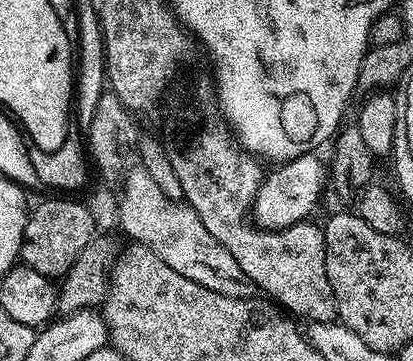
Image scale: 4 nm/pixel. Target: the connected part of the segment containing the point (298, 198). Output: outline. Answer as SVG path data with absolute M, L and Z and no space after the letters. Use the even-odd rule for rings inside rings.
M302 153L286 158L273 172L266 174L261 188L253 198L251 219L258 227L266 231L282 231L283 229L306 222L317 205L321 194L327 187L327 163L317 155ZM282 166L282 167L281 167Z

